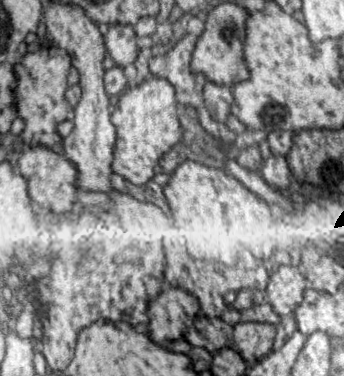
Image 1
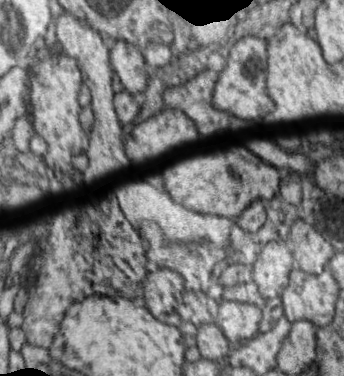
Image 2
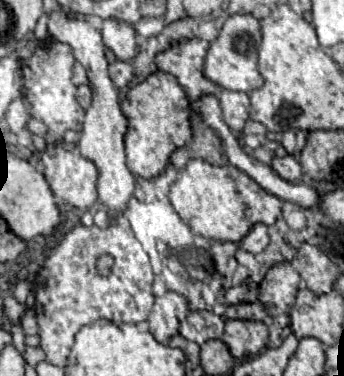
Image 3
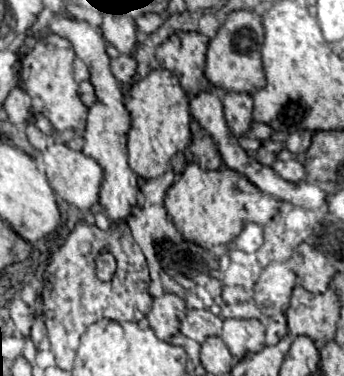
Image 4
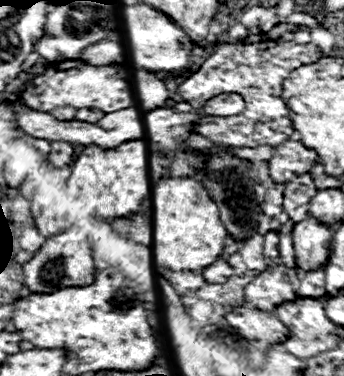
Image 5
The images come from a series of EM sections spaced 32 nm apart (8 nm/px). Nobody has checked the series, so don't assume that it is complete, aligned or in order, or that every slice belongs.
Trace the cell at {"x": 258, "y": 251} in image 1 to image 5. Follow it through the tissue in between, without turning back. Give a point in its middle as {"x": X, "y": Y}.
{"x": 220, "y": 272}

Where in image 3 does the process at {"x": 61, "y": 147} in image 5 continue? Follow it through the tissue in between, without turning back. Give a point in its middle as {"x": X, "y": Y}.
{"x": 121, "y": 73}

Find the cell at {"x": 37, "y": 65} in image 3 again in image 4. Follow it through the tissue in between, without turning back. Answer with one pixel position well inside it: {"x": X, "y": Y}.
{"x": 47, "y": 71}

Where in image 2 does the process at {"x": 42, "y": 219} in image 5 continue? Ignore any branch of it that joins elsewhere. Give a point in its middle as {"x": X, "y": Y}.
{"x": 196, "y": 99}

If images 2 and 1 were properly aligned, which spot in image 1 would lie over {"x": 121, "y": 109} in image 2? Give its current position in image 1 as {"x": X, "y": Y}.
{"x": 110, "y": 80}

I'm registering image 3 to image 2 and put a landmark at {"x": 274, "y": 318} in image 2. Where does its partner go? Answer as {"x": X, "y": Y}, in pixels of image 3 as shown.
{"x": 281, "y": 336}

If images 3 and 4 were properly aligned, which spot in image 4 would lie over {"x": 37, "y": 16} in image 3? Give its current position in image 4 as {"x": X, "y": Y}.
{"x": 36, "y": 11}

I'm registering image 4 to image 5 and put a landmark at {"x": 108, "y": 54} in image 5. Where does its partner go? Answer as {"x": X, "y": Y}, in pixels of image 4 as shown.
{"x": 18, "y": 104}

